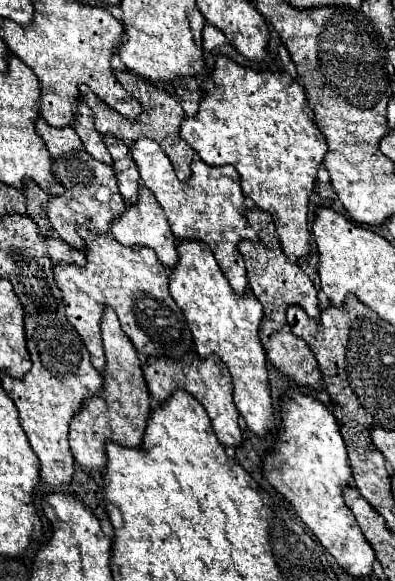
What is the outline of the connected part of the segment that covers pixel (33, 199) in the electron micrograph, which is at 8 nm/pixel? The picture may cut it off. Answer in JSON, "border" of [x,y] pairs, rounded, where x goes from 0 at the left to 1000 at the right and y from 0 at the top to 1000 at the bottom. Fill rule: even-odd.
{"border":[[[68,308],[63,315],[63,336],[68,336],[68,363],[78,363],[78,377],[94,384],[99,398],[119,404],[119,398],[129,394],[124,380],[119,380],[119,346],[129,343],[109,325],[94,322],[94,315],[84,308]]]}

